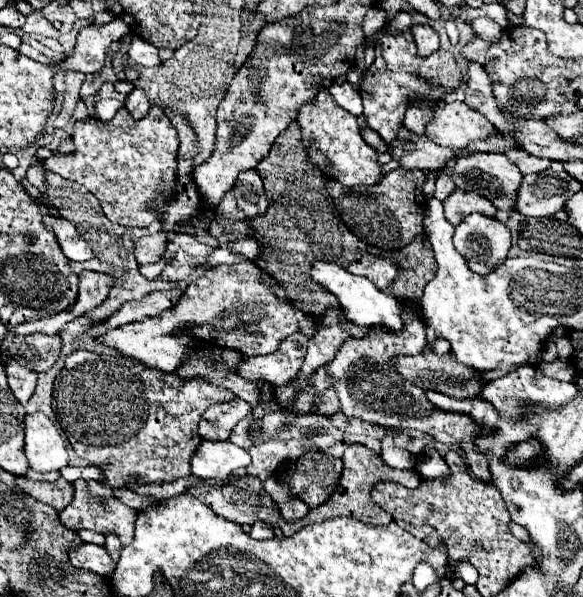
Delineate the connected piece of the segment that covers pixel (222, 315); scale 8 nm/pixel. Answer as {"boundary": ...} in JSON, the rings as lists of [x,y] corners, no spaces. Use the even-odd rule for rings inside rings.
{"boundary":[[[222,264],[206,270],[202,278],[194,280],[174,308],[110,330],[100,336],[100,340],[150,368],[174,372],[186,360],[186,350],[192,350],[198,342],[230,348],[244,356],[278,350],[278,342],[298,330],[294,310],[284,286],[256,264]]]}

